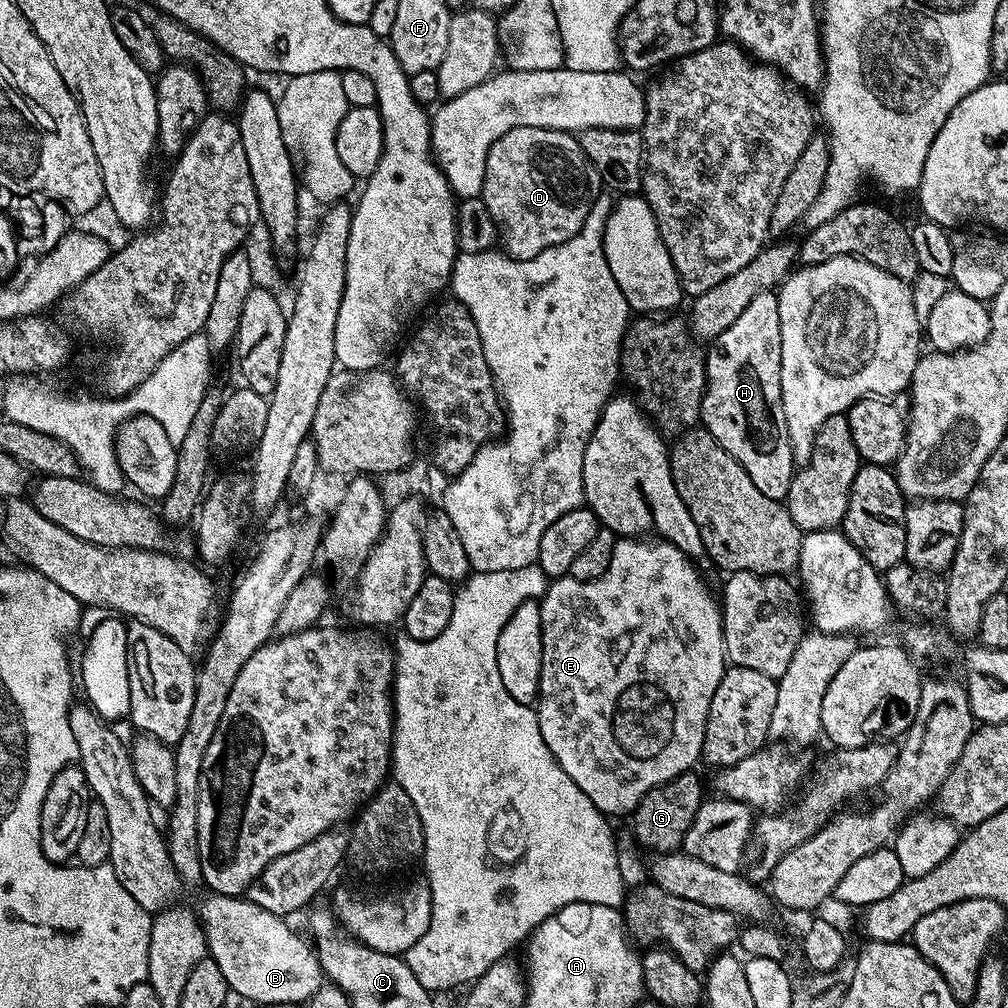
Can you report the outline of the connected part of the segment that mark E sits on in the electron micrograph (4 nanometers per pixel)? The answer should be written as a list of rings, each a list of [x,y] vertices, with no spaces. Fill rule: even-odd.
[[[620,538],[614,546],[614,554],[610,558],[610,566],[606,574],[597,580],[576,580],[567,575],[553,579],[539,601],[542,618],[542,670],[540,671],[540,695],[536,716],[540,720],[542,738],[546,738],[546,746],[554,754],[554,758],[578,782],[578,790],[594,802],[599,812],[615,818],[623,814],[631,814],[650,789],[664,784],[670,778],[689,771],[695,760],[701,759],[704,751],[704,727],[710,710],[710,702],[714,698],[714,690],[718,690],[718,682],[722,682],[726,671],[724,655],[724,621],[722,608],[712,597],[710,589],[704,585],[695,563],[682,550],[667,542],[643,544],[640,538]]]

